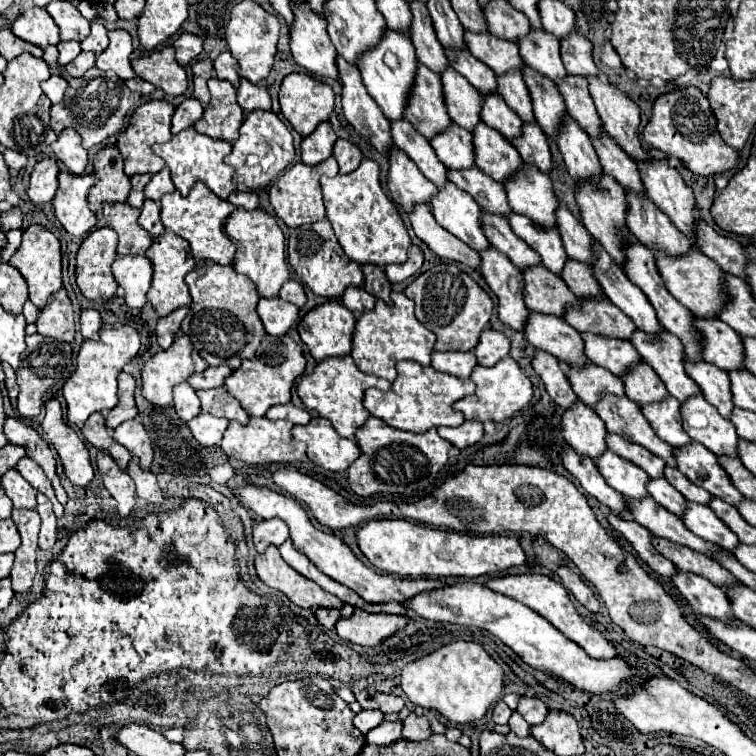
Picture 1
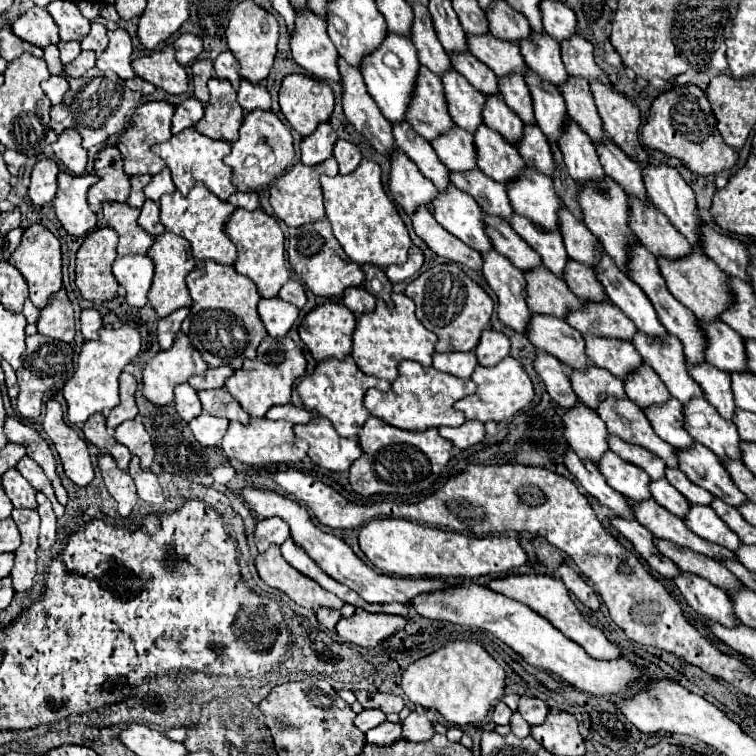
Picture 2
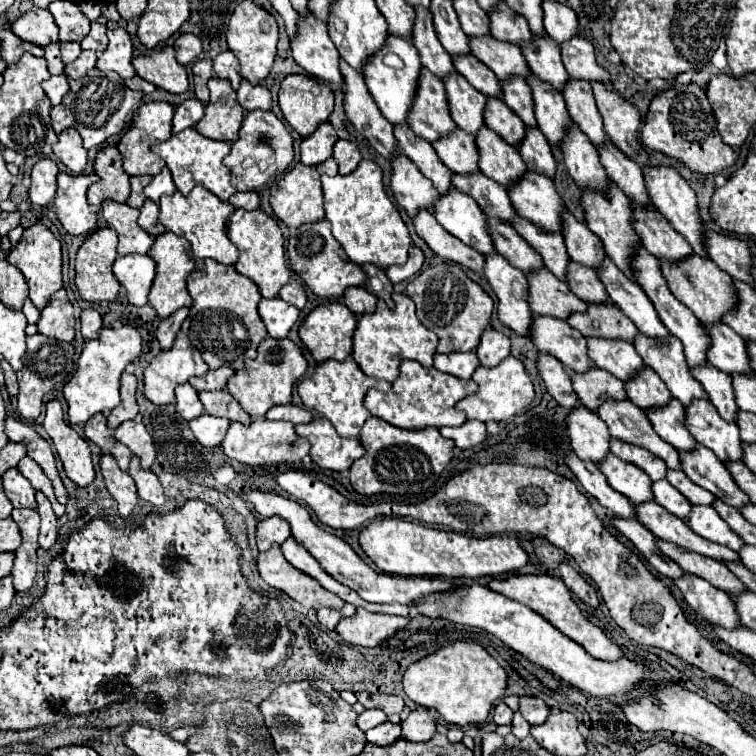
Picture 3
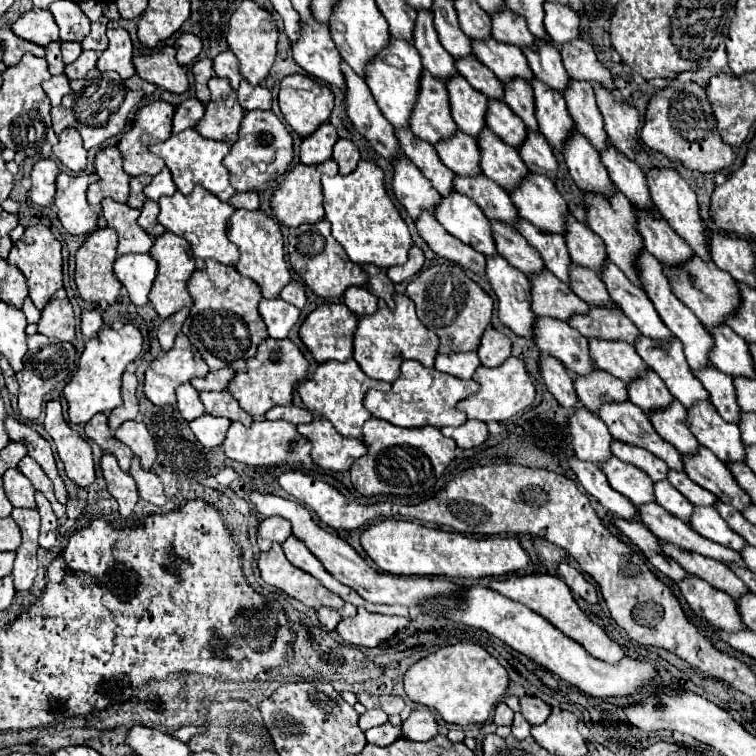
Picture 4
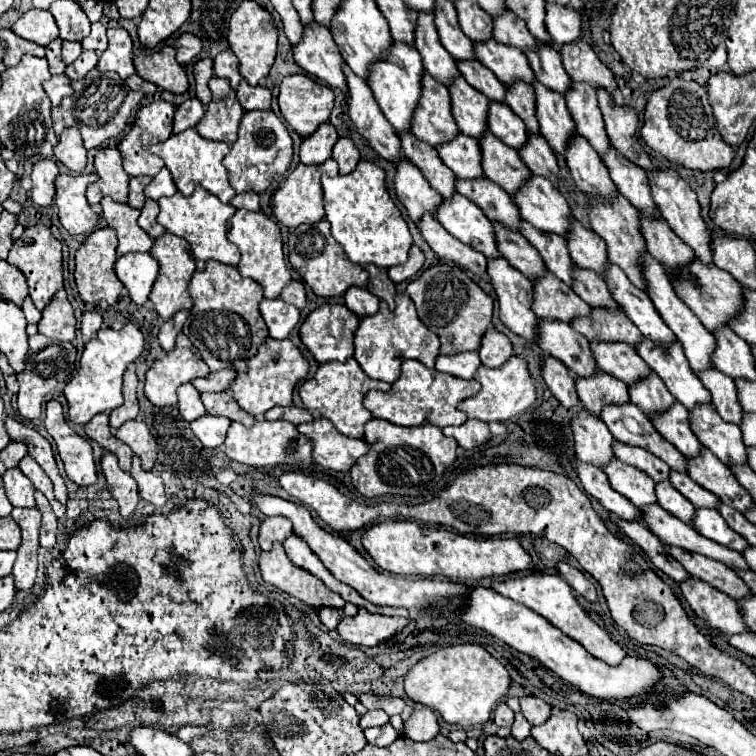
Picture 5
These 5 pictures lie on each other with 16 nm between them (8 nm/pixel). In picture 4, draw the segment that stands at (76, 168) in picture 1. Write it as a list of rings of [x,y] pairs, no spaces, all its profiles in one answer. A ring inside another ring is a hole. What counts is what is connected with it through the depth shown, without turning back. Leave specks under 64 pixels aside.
[[[66,128],[58,136],[58,144],[54,146],[54,156],[76,174],[80,174],[86,168],[86,148],[82,146],[82,136],[76,128]]]

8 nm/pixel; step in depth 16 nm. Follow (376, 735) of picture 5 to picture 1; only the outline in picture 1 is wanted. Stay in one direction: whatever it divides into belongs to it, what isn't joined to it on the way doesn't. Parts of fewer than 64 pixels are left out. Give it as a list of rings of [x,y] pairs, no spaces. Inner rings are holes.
[[[382,722],[380,726],[372,728],[366,734],[366,742],[378,744],[378,746],[388,746],[388,744],[400,740],[400,730],[402,730],[402,722]]]

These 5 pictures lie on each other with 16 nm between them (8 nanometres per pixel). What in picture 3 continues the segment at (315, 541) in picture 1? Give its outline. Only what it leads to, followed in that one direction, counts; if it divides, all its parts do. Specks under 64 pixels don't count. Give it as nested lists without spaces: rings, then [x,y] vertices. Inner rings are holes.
[[[248,490],[246,492],[246,502],[252,504],[252,508],[264,516],[280,516],[284,520],[290,522],[292,526],[292,536],[302,542],[306,546],[306,550],[322,564],[322,568],[334,576],[338,582],[350,586],[352,590],[356,590],[364,600],[374,602],[374,604],[404,604],[414,608],[418,604],[418,600],[426,598],[426,596],[434,596],[434,594],[446,594],[456,590],[458,586],[452,584],[450,580],[444,578],[400,578],[400,576],[392,576],[392,574],[378,574],[374,568],[370,568],[354,550],[350,544],[346,544],[342,538],[338,538],[336,534],[330,534],[326,530],[322,530],[320,526],[316,526],[308,514],[308,510],[304,506],[300,506],[294,500],[282,498],[278,494],[272,492],[258,492],[258,490]]]

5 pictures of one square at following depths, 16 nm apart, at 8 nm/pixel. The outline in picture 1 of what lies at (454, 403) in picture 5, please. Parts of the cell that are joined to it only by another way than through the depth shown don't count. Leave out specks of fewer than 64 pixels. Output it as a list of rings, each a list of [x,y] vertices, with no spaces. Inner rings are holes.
[[[408,360],[398,362],[396,370],[398,378],[392,382],[392,388],[388,392],[380,392],[376,388],[366,390],[364,406],[372,416],[384,420],[392,428],[408,432],[424,432],[432,426],[460,426],[464,422],[464,414],[454,410],[452,404],[476,390],[476,384],[472,380],[460,380],[438,370],[432,370],[430,374],[430,370],[424,366]]]

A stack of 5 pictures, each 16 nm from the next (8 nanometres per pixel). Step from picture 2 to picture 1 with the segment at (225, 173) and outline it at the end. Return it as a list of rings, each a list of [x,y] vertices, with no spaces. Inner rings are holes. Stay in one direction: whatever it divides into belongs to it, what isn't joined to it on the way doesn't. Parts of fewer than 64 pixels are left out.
[[[188,128],[188,130],[178,132],[176,136],[172,136],[170,142],[154,144],[154,152],[160,158],[164,158],[166,166],[172,172],[172,182],[182,192],[182,196],[188,196],[190,188],[196,182],[204,182],[222,200],[226,200],[230,196],[230,192],[236,190],[232,184],[232,168],[224,164],[224,156],[230,154],[230,144],[224,140],[214,140],[214,138],[208,138],[200,132],[196,132],[194,128]]]

